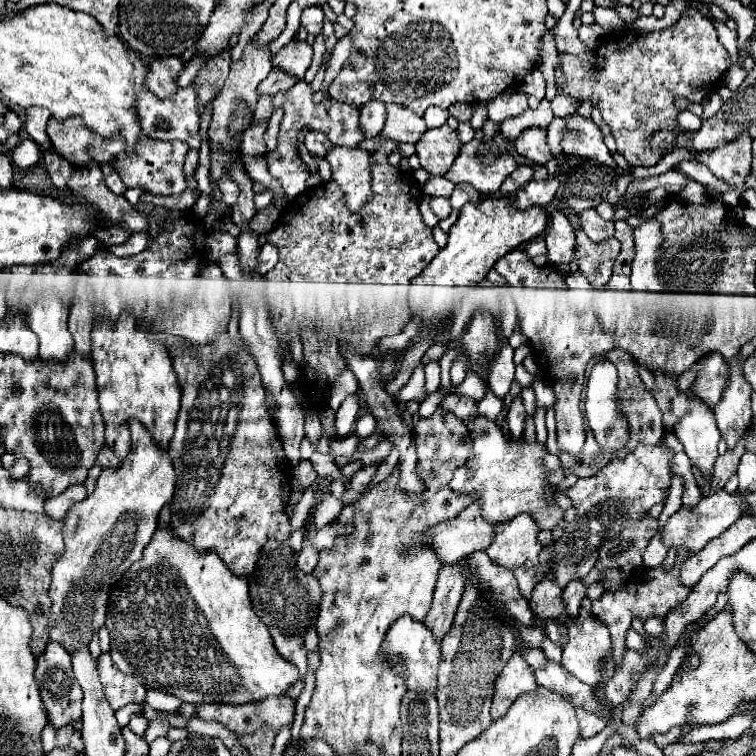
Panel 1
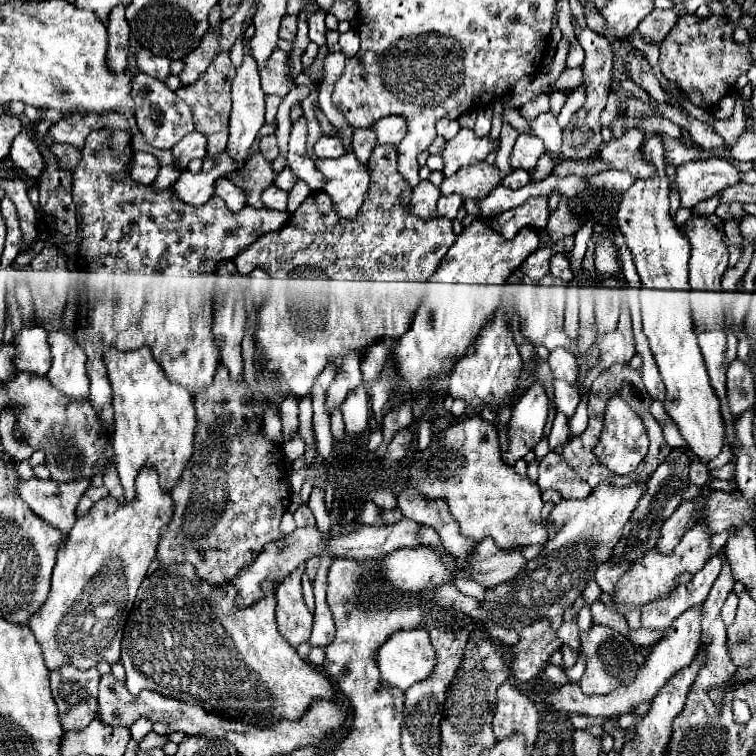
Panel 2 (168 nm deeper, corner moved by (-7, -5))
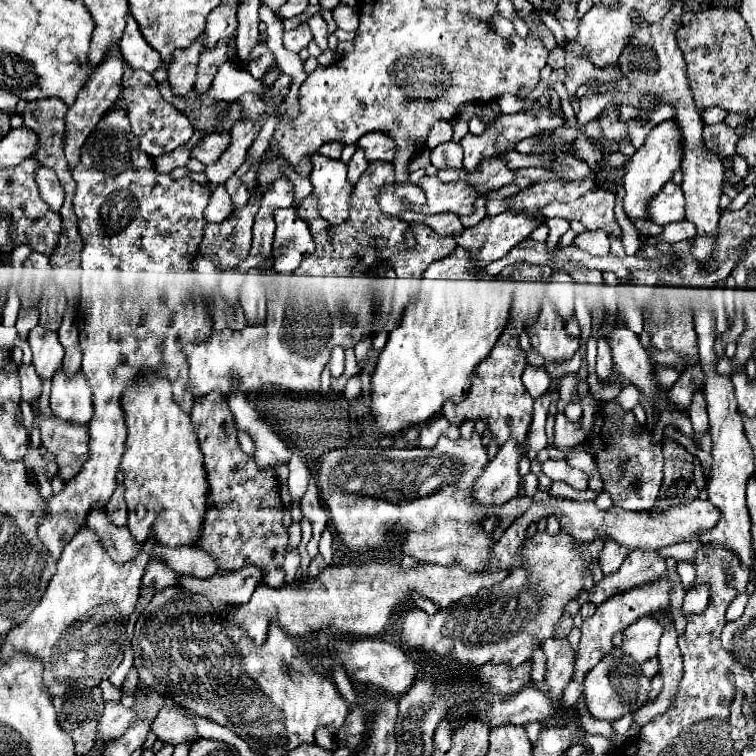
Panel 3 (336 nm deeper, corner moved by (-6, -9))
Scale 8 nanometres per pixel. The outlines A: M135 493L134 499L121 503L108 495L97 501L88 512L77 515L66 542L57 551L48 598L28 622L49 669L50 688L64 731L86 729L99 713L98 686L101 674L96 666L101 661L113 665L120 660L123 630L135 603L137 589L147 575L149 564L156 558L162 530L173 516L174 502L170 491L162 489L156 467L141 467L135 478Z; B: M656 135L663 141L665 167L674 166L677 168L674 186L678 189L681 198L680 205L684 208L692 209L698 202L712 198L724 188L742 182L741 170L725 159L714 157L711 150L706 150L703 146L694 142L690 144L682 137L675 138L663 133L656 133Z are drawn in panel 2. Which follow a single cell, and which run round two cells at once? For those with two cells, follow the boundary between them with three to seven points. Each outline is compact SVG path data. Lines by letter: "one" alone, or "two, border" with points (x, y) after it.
A: two, border (95, 668), (79, 669), (74, 665), (64, 664), (49, 671)
B: two, border (714, 157), (685, 161), (676, 167)

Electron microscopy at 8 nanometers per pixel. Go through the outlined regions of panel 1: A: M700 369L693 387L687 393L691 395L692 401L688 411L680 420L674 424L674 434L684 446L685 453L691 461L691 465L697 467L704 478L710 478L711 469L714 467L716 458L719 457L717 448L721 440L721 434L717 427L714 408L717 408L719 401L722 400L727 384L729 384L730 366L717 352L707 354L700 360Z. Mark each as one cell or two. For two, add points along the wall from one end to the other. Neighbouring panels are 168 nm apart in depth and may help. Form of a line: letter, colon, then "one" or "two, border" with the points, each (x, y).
A: two, border (691, 391), (697, 394), (712, 409)

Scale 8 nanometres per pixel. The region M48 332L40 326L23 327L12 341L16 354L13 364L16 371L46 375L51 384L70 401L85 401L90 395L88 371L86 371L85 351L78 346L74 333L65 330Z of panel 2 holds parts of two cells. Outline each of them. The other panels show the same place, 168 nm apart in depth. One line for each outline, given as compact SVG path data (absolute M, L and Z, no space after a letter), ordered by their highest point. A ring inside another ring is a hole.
M40 326L23 327L12 341L16 354L13 364L16 371L46 375L51 369L51 352L47 339L48 332Z
M53 330L47 339L52 362L46 377L70 401L85 401L90 395L86 355L74 333Z

